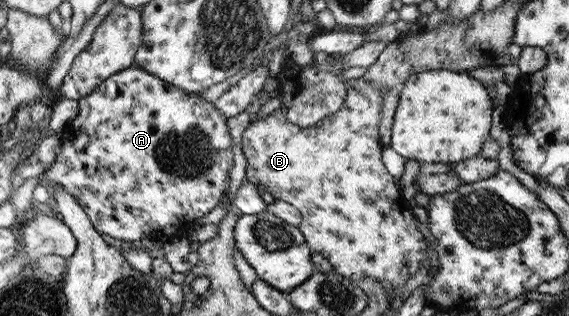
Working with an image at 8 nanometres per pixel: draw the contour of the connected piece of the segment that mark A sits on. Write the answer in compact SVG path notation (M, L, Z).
M131 66L123 71L118 71L115 75L110 75L102 83L98 83L98 86L91 93L77 100L77 107L78 114L74 116L74 119L67 126L64 149L56 154L50 168L35 178L38 184L50 187L53 187L54 183L60 184L76 200L76 204L82 208L84 214L88 216L92 227L98 233L104 233L104 235L109 235L114 239L122 239L129 242L138 241L142 237L146 237L166 243L179 239L196 220L207 215L216 205L219 205L220 195L224 191L224 179L228 177L234 163L231 148L233 139L228 135L226 118L214 109L213 103L204 101L196 94L186 94L154 75Z

